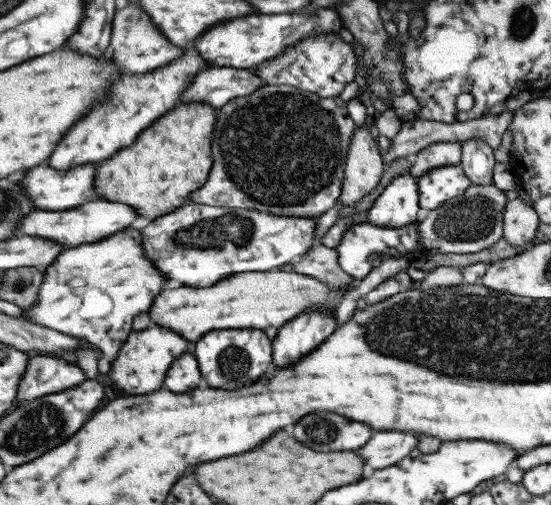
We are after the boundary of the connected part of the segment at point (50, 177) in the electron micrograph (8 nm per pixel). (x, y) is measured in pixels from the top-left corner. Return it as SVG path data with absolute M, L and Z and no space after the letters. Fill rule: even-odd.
M87 163L74 166L66 171L58 171L53 167L34 167L22 181L25 194L37 205L38 209L44 211L69 210L96 199L94 180L97 166Z

